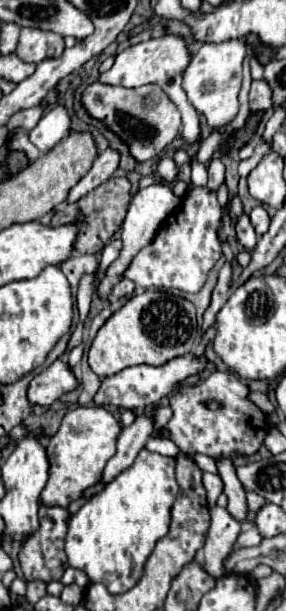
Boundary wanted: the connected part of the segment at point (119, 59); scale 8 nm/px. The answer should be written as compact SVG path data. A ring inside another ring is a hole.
M164 35L158 39L148 39L136 45L130 45L122 53L116 55L114 65L107 72L100 75L99 81L104 84L122 87L140 87L148 83L156 83L164 89L164 93L174 101L182 113L182 137L192 143L196 141L200 127L198 127L198 111L188 103L186 93L182 91L182 73L190 63L190 53L186 47L186 41L176 35Z

